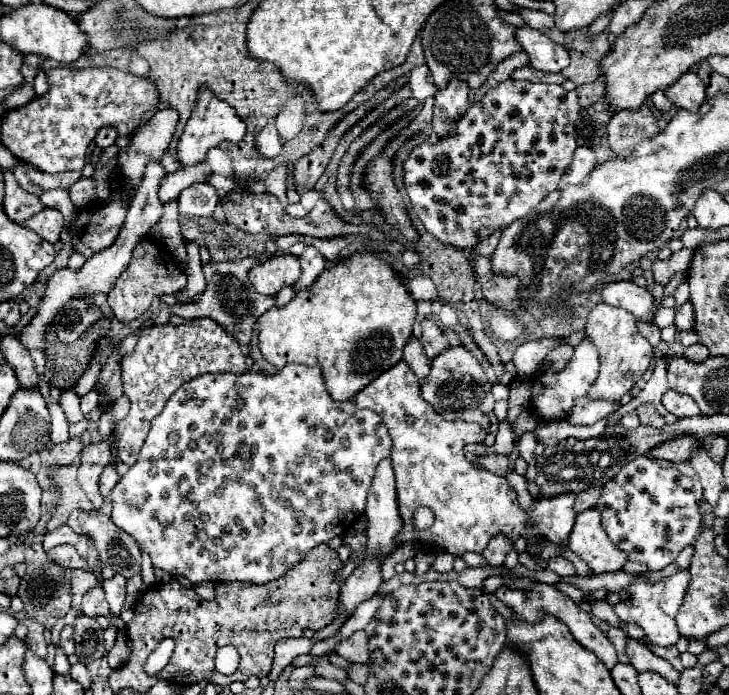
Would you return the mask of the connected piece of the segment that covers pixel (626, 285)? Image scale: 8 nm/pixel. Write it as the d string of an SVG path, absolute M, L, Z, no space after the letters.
M631 280L605 284L601 290L601 300L609 306L629 310L639 320L645 320L649 314L653 314L653 296Z

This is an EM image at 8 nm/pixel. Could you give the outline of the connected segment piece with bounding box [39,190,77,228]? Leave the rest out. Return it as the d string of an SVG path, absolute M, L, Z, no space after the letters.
M43 190L39 200L41 200L43 206L55 208L65 216L65 228L71 226L71 216L77 214L77 208L71 204L69 190Z

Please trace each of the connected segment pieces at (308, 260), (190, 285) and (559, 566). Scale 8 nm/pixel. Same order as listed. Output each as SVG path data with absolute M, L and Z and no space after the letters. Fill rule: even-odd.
M305 246L303 254L299 256L299 262L301 262L303 272L301 272L299 282L295 284L297 292L307 290L307 286L311 286L317 280L317 276L327 268L327 260L313 246Z
M184 240L187 251L187 286L175 294L179 302L186 302L188 300L199 297L206 288L206 280L202 271L202 264L199 255L199 245L194 241Z
M563 556L549 560L549 568L555 570L559 576L573 576L573 574L575 574L573 564L571 564L567 558L563 558Z

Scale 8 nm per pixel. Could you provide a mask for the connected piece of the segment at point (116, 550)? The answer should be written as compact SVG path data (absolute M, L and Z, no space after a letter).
M105 504L101 510L93 510L93 512L75 510L75 512L69 516L67 524L71 526L71 530L75 530L75 532L79 532L79 534L87 534L87 536L91 536L91 538L95 540L99 560L101 560L105 566L113 568L115 572L123 574L125 578L131 578L131 576L135 576L135 574L141 572L141 550L139 550L139 546L135 544L135 540L133 540L127 532L123 532L121 528L117 528L117 526L113 524L113 520L111 520L111 506L109 506L109 504Z

